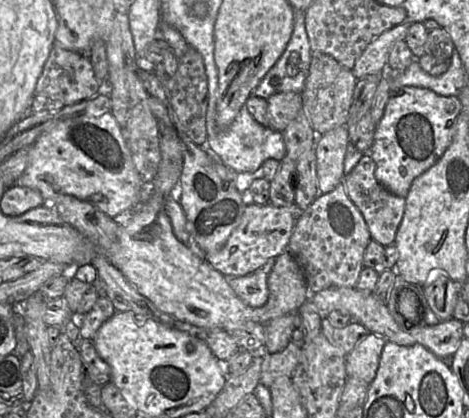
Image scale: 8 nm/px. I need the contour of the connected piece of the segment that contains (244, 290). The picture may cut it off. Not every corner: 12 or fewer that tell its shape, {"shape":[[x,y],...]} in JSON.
{"shape":[[276,258],[256,271],[226,277],[248,306],[263,307],[269,298],[268,276]]}

